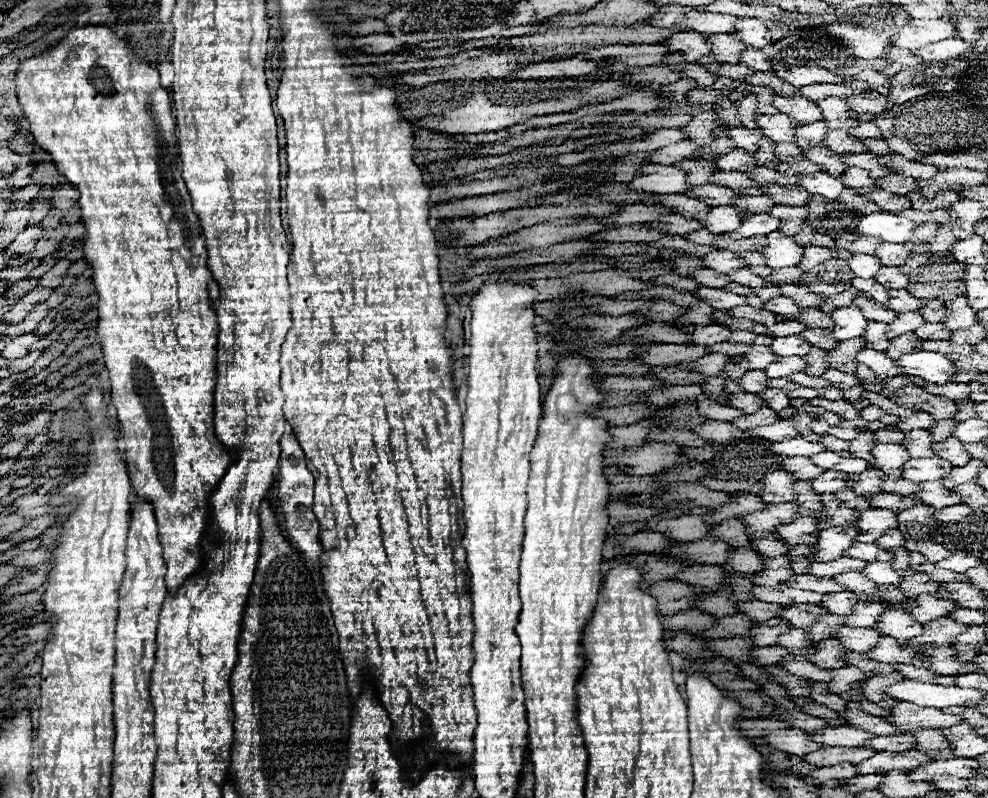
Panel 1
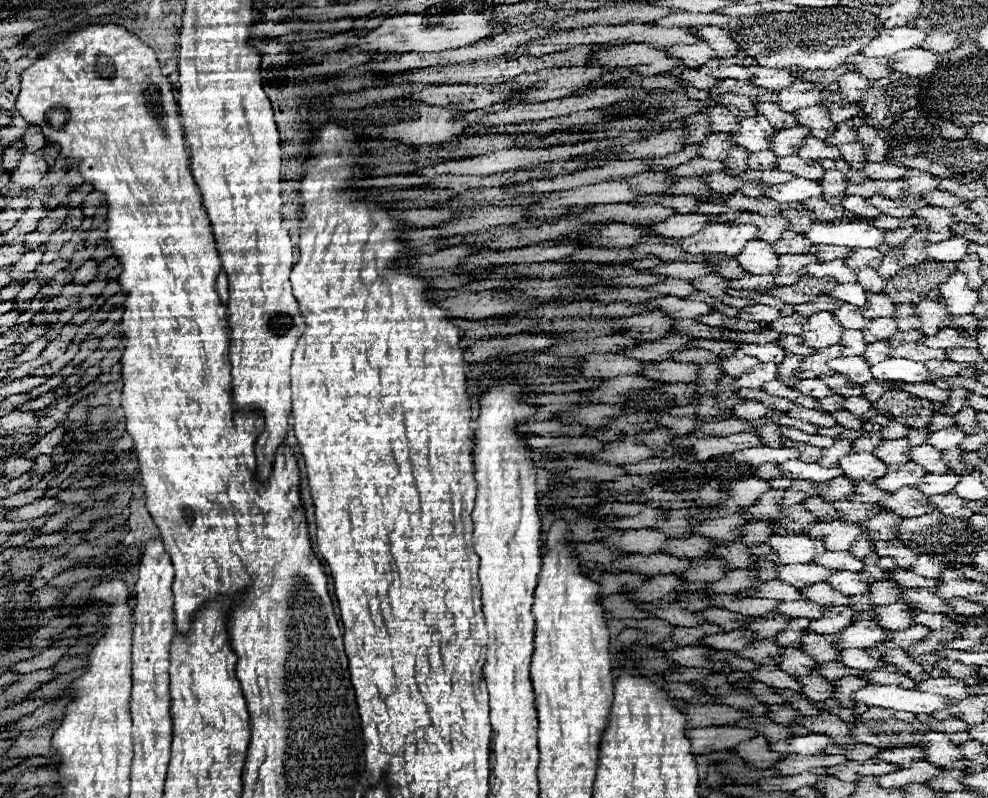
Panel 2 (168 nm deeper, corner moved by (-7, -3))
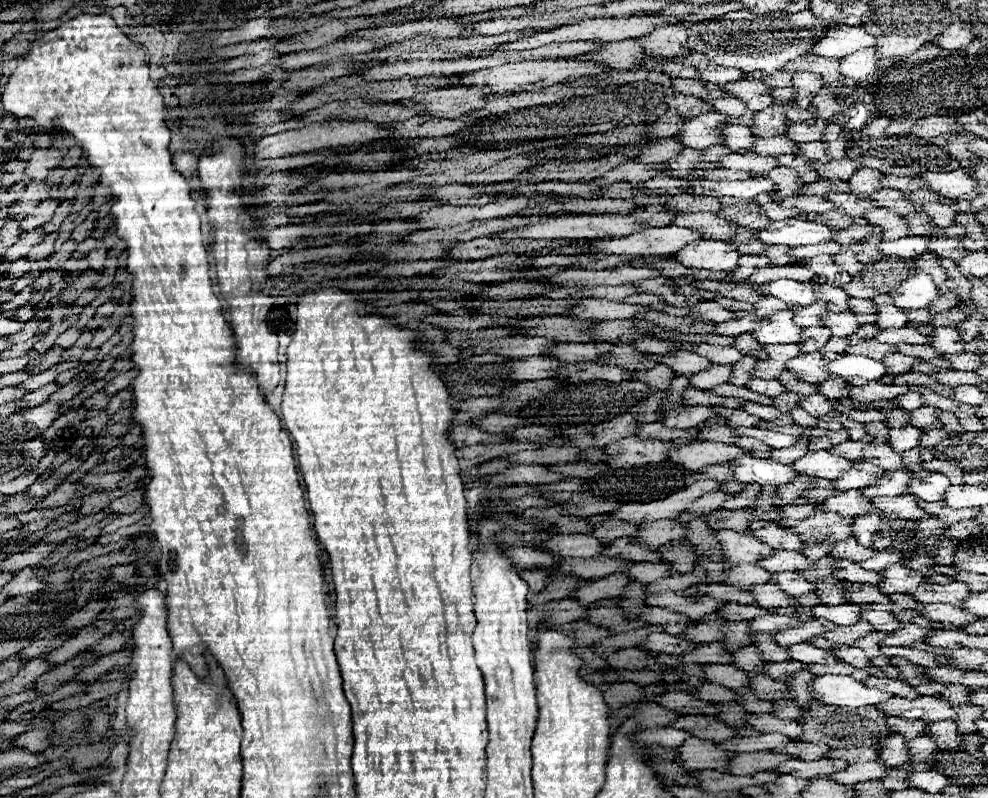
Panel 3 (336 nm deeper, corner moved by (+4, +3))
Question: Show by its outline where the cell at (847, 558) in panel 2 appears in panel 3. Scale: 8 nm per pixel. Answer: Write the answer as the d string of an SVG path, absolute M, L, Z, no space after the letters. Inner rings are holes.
M778 550L772 556L760 560L758 564L770 572L782 572L782 570L808 570L814 562L810 558L806 558L802 552Z

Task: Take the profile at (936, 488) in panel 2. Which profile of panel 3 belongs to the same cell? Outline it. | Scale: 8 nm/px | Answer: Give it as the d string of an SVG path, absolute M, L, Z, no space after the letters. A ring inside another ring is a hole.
M910 470L886 472L886 476L880 478L880 484L866 488L864 494L870 494L870 496L900 496L910 488L910 482L912 482Z

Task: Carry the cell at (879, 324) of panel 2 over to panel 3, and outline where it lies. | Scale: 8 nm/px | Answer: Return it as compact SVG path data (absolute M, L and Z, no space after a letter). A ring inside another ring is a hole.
M826 312L822 318L824 318L822 324L832 330L832 336L852 336L860 328L858 316L854 312L840 312L840 314Z

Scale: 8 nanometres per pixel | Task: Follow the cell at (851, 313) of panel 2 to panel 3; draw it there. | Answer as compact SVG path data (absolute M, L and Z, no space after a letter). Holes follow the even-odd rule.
M820 302L796 310L796 324L800 326L818 326L820 324Z

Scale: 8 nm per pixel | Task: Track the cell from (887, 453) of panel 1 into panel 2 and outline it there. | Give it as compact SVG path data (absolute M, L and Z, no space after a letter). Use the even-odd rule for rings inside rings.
M851 452L843 456L837 462L837 466L843 470L843 476L847 476L853 482L873 482L887 472L887 464L877 460L871 452Z

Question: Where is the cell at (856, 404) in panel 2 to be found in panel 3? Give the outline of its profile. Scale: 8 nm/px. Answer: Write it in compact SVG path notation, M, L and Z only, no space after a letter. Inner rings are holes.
M812 394L812 396L806 396L806 398L802 398L802 402L800 402L800 406L806 410L806 412L810 412L812 416L826 416L828 412L832 412L834 410L834 406L838 404L838 400L830 400L830 398L826 398L826 396L822 396L822 394Z

